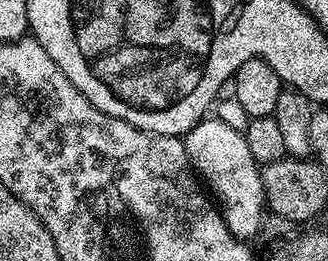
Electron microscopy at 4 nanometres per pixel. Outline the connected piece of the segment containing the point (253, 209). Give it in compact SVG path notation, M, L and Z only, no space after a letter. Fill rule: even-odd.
M202 119L191 132L184 134L189 164L215 198L221 218L227 223L229 230L237 237L250 239L249 237L260 231L261 224L264 223L265 217L267 218L261 170L257 161L251 159L244 132L232 129L218 119L209 120Z

